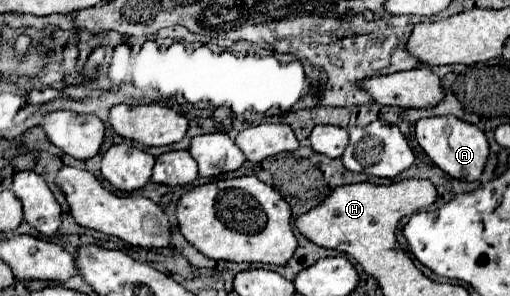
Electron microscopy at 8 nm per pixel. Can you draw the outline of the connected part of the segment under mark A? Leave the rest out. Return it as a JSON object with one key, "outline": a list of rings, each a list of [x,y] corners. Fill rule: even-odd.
{"outline":[[[453,115],[427,117],[427,119],[419,119],[415,123],[415,137],[417,137],[421,149],[429,155],[429,159],[447,175],[451,175],[455,179],[465,179],[465,181],[479,179],[479,175],[485,167],[487,155],[489,155],[489,143],[487,143],[485,133],[477,125],[457,119]]]}

